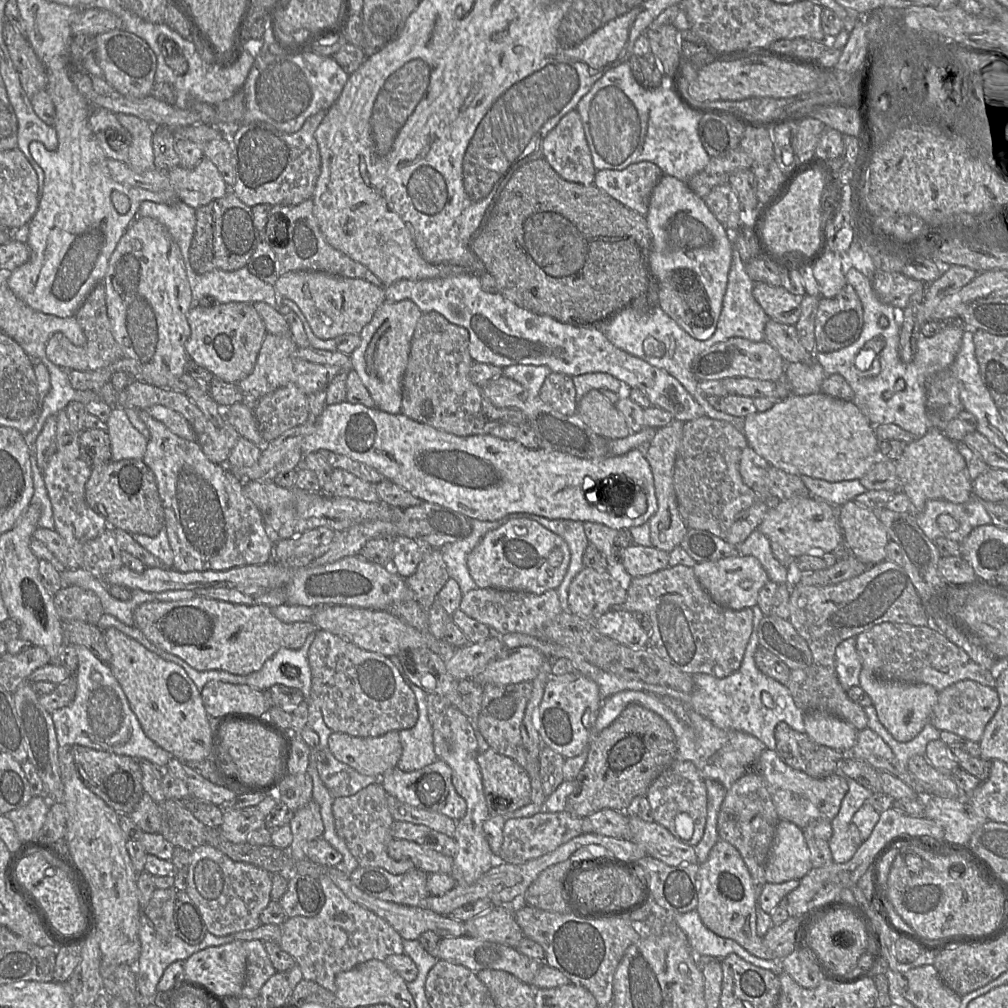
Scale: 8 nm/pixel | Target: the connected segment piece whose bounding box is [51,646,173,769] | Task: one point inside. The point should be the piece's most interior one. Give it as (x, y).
(99, 717)

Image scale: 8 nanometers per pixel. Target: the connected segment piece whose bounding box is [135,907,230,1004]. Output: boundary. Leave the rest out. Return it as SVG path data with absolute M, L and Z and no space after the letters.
M140 907L140 927L139 938L141 952L135 965L135 980L137 991L140 995L141 1004L151 1003L151 999L157 992L158 982L164 972L164 970L173 962L181 960L185 961L192 954L205 949L210 946L219 946L230 942L230 938L226 936L215 936L208 931L206 932L204 939L197 945L191 945L182 940L179 936L174 936L168 942L161 941L156 935L154 926L151 920L144 913L144 908Z

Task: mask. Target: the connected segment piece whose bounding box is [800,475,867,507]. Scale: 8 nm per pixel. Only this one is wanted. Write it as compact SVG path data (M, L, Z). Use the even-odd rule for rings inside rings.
M801 475L800 478L812 496L838 507L849 501L854 501L858 495L867 491L857 479L829 482L805 475Z

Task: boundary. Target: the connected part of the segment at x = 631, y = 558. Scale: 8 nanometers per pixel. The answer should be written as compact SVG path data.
M634 544L623 551L620 563L631 578L647 576L669 567L669 553Z

